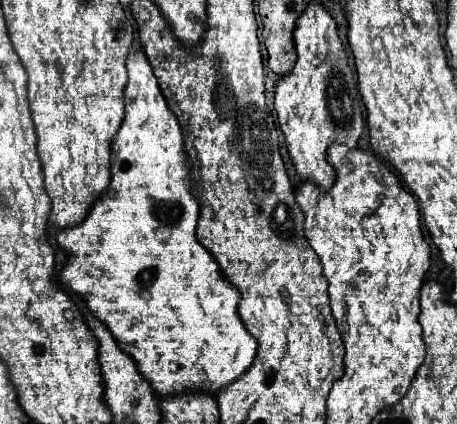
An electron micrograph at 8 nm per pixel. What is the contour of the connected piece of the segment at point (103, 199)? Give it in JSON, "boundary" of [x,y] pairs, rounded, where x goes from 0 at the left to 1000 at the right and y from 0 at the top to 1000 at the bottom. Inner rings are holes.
{"boundary":[[[291,123],[278,132],[278,165],[282,165],[282,193],[274,203],[274,283],[247,330],[247,373],[243,373],[243,434],[234,443],[230,458],[221,458],[212,467],[212,476],[204,481],[199,500],[190,505],[190,514],[160,538],[147,542],[129,542],[120,552],[125,575],[151,599],[151,613],[142,623],[142,632],[129,646],[129,660],[138,670],[147,670],[160,689],[168,689],[186,712],[190,726],[221,755],[230,759],[230,769],[243,778],[243,788],[252,792],[252,802],[265,811],[260,821],[269,830],[278,830],[282,840],[291,840],[291,849],[304,863],[304,877],[330,901],[330,910],[339,915],[339,925],[348,925],[352,934],[383,934],[383,929],[400,929],[414,920],[449,920],[466,934],[479,929],[479,920],[488,920],[492,910],[501,910],[505,901],[514,901],[549,858],[554,858],[554,840],[562,830],[562,802],[536,778],[523,741],[519,741],[519,717],[527,708],[527,693],[514,675],[505,675],[505,665],[497,665],[497,656],[488,651],[479,623],[466,613],[466,604],[431,571],[427,557],[427,538],[435,524],[435,472],[427,462],[427,429],[418,425],[418,382],[405,363],[405,344],[400,344],[400,311],[396,297],[387,288],[387,278],[374,269],[348,203],[344,203],[344,184],[326,156],[326,142],[313,123]]]}

